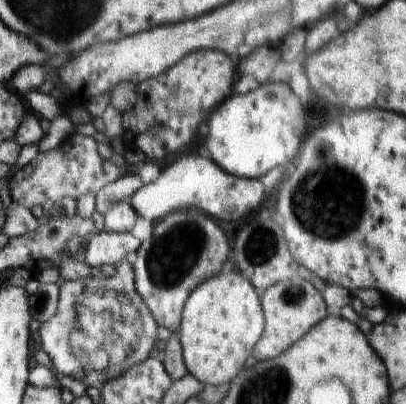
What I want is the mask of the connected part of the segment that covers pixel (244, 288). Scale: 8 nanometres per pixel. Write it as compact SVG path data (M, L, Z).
M220 273L193 289L182 310L180 341L187 371L203 384L231 382L242 371L252 347L264 331L264 315L258 293L236 273Z

